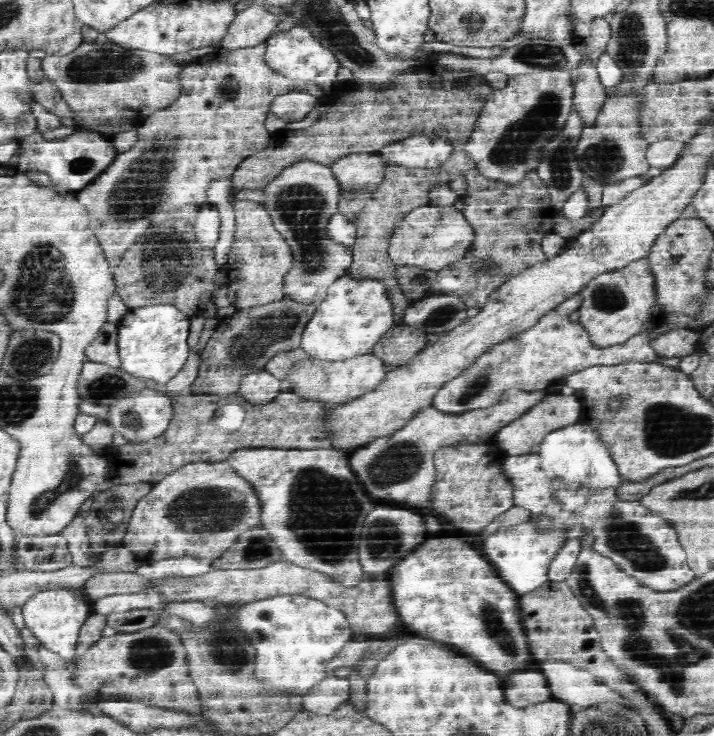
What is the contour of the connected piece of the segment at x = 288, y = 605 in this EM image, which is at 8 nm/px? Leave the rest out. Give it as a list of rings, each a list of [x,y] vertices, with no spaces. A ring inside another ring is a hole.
[[[277,594],[270,598],[260,599],[256,602],[246,603],[236,614],[236,621],[240,627],[251,636],[252,643],[256,642],[258,650],[258,670],[260,678],[268,678],[268,682],[276,682],[278,686],[298,688],[306,692],[312,682],[318,682],[326,675],[326,662],[336,656],[336,650],[342,648],[354,638],[348,617],[344,611],[336,609],[320,599],[310,598],[303,594]]]

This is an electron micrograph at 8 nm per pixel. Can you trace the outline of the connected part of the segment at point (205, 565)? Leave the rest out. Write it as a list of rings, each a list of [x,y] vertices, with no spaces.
[[[172,555],[170,558],[156,562],[138,563],[136,572],[146,577],[163,577],[168,575],[192,576],[208,572],[213,568],[209,558],[198,555]]]

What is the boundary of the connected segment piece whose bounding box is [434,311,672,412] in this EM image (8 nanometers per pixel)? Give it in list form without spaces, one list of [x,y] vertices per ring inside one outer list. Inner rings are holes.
[[[555,311],[542,318],[534,328],[528,332],[504,342],[496,348],[492,348],[488,354],[484,354],[476,366],[468,368],[468,374],[460,374],[452,382],[448,382],[442,388],[436,398],[434,407],[444,412],[462,412],[462,410],[474,410],[492,406],[492,402],[498,402],[506,388],[516,387],[520,390],[542,390],[548,384],[554,384],[554,380],[560,380],[562,384],[570,373],[584,370],[594,365],[619,365],[630,362],[656,362],[650,341],[658,334],[668,331],[667,324],[659,330],[640,334],[622,346],[610,346],[610,348],[596,348],[589,341],[589,334],[579,323],[570,322],[568,316],[558,316]]]

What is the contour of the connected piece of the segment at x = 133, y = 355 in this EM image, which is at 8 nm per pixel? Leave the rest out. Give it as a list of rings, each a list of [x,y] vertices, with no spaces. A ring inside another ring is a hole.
[[[174,303],[128,308],[116,325],[120,367],[134,376],[165,384],[184,368],[186,360],[190,358],[188,338],[191,317]]]

